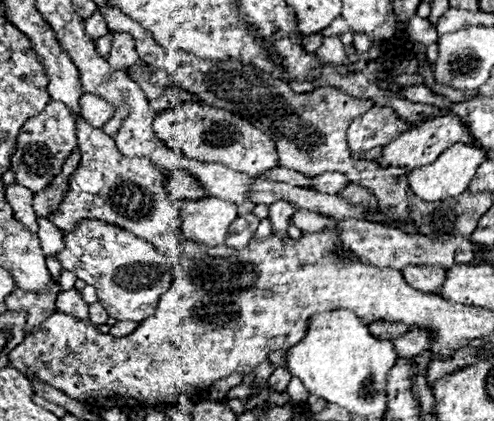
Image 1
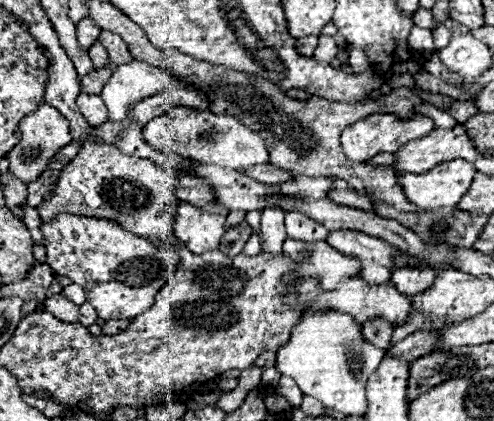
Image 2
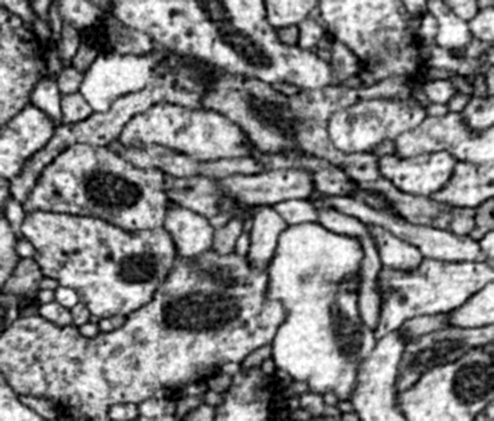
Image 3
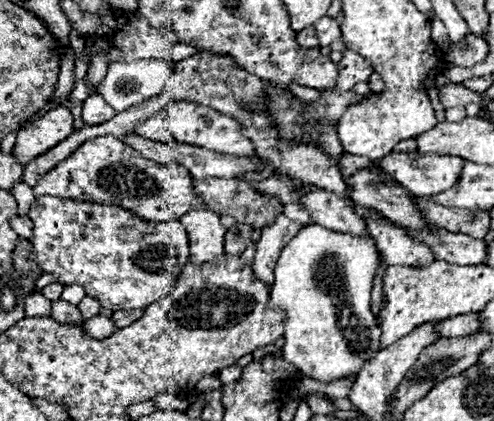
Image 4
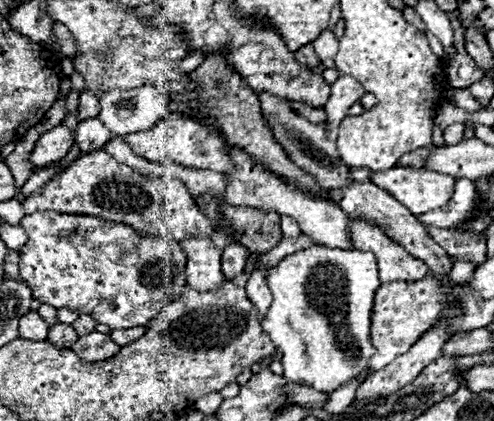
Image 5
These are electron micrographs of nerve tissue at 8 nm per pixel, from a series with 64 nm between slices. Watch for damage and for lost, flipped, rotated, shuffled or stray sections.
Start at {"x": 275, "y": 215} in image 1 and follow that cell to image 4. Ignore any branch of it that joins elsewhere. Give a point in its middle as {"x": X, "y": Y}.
{"x": 274, "y": 238}

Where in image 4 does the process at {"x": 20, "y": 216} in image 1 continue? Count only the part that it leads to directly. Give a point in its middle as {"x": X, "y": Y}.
{"x": 1, "y": 167}

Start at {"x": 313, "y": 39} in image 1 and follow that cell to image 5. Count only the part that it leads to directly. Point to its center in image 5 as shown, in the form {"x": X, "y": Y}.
{"x": 307, "y": 57}

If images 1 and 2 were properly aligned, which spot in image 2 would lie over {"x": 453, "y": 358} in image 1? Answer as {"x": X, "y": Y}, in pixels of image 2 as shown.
{"x": 435, "y": 368}

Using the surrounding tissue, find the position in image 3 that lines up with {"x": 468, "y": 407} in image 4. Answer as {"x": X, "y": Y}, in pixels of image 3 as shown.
{"x": 456, "y": 397}

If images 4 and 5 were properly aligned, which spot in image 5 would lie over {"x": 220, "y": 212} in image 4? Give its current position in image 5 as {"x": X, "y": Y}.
{"x": 216, "y": 230}

